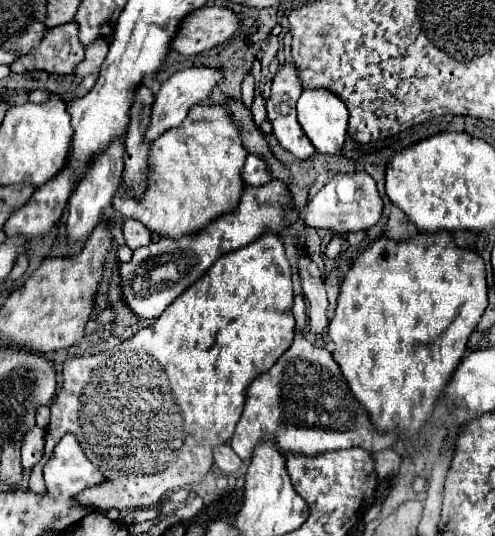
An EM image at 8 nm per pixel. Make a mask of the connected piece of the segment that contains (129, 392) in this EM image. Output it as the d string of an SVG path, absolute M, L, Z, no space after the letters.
M267 231L263 233L259 239L255 239L253 243L233 251L233 253L225 253L225 257L219 257L205 273L201 279L197 279L189 289L185 289L185 293L181 293L181 297L177 297L177 301L173 301L169 305L169 309L165 309L165 313L151 323L149 327L141 329L133 339L131 345L129 341L123 341L119 345L117 351L103 351L97 355L89 355L89 357L73 357L67 359L63 363L63 385L59 389L59 393L55 395L55 399L51 401L51 423L45 429L45 455L41 457L41 461L31 469L31 477L29 477L29 489L43 495L45 493L45 483L43 483L43 465L49 461L49 455L53 451L53 447L59 443L59 439L65 433L73 433L77 435L85 455L107 473L107 481L103 485L95 485L93 489L81 493L77 497L79 503L89 505L97 511L107 511L107 509L143 509L143 507L153 507L157 505L157 501L163 495L173 493L175 489L189 485L189 483L197 483L201 481L211 469L213 465L213 447L221 445L221 443L229 443L233 437L233 429L243 413L243 405L245 405L245 397L247 397L247 387L265 371L269 371L275 361L291 347L293 337L295 337L295 319L291 313L293 307L293 289L291 289L291 265L285 257L285 247L283 241L277 233Z

